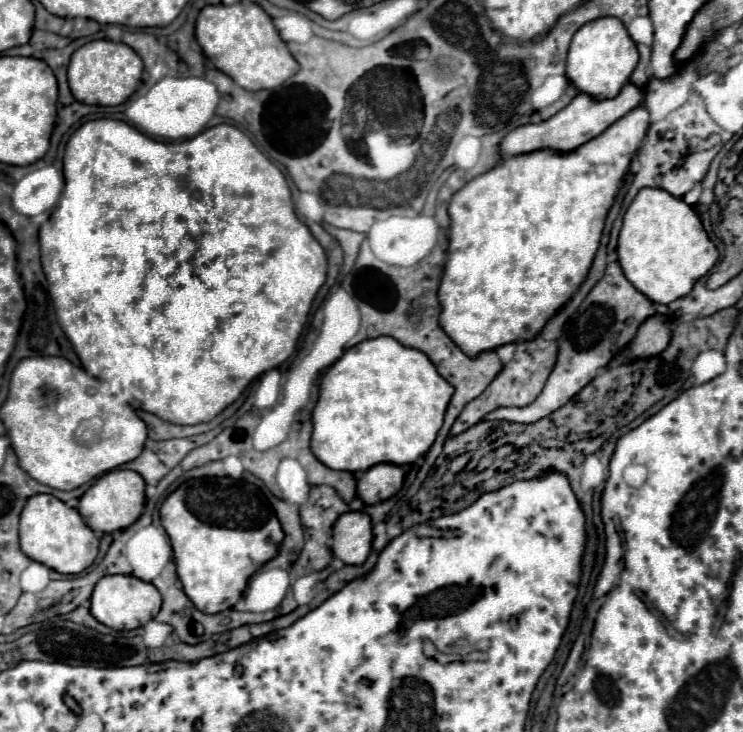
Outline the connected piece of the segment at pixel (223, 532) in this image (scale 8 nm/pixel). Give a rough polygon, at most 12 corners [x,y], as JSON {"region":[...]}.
{"region":[[190,478],[164,500],[176,574],[234,608],[282,544],[256,484]]}

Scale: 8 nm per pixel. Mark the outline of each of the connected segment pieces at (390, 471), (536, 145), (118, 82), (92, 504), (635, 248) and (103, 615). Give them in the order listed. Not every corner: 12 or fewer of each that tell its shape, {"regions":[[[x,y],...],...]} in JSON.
{"regions":[[[378,464],[358,478],[364,504],[402,490],[404,470]],[[626,82],[616,98],[578,94],[538,124],[514,128],[502,156],[576,150],[642,104]],[[92,40],[72,54],[68,84],[82,104],[118,106],[138,88],[140,56]],[[134,470],[100,476],[78,512],[100,534],[132,526],[144,508]],[[642,188],[616,250],[660,304],[688,294],[718,250],[694,208]],[[134,576],[102,578],[90,614],[134,630],[160,612],[160,592]]]}

